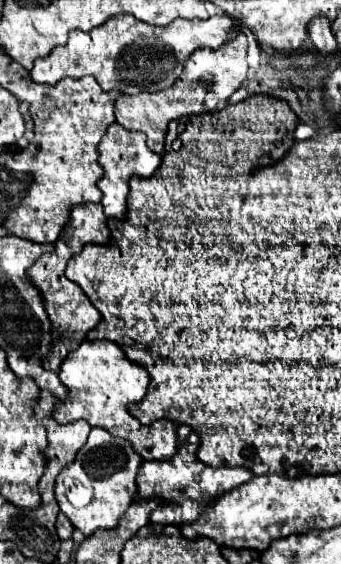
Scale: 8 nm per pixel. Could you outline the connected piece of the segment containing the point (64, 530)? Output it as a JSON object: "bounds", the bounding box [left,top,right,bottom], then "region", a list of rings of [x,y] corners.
{"bounds":[55,514,75,540],"region":[[[65,514],[57,516],[57,524],[55,526],[57,526],[57,534],[59,534],[61,540],[69,540],[71,534],[73,534],[73,530],[75,530],[75,526],[69,522],[69,518]]]}

